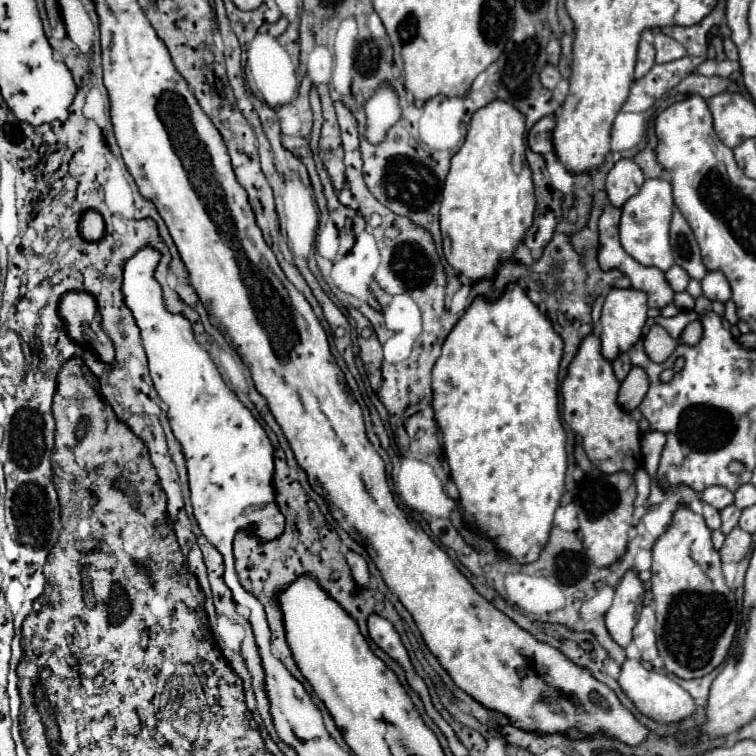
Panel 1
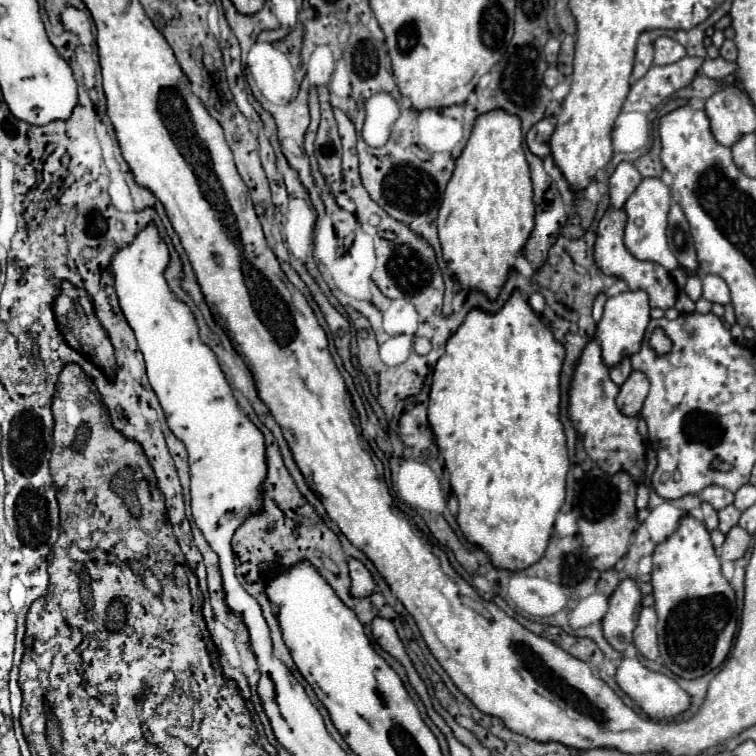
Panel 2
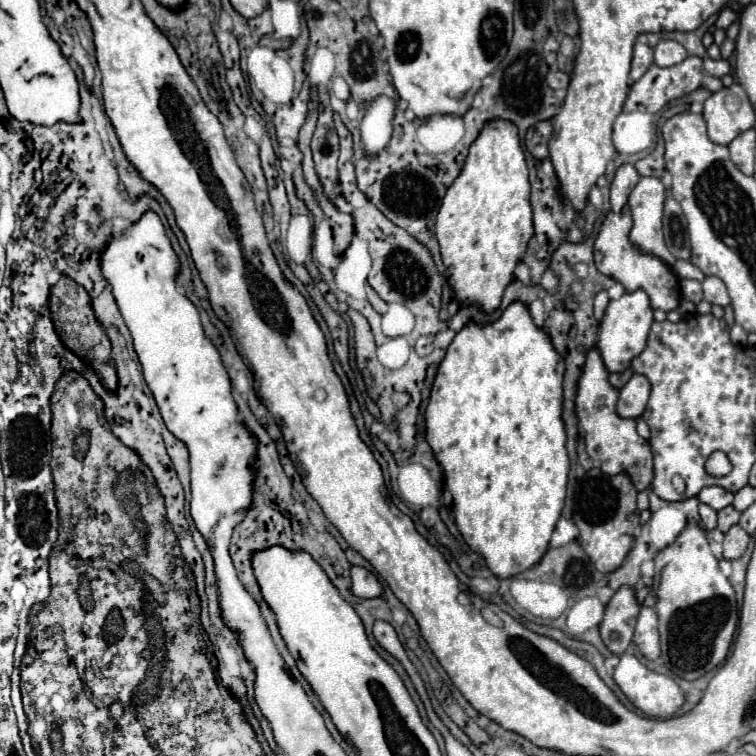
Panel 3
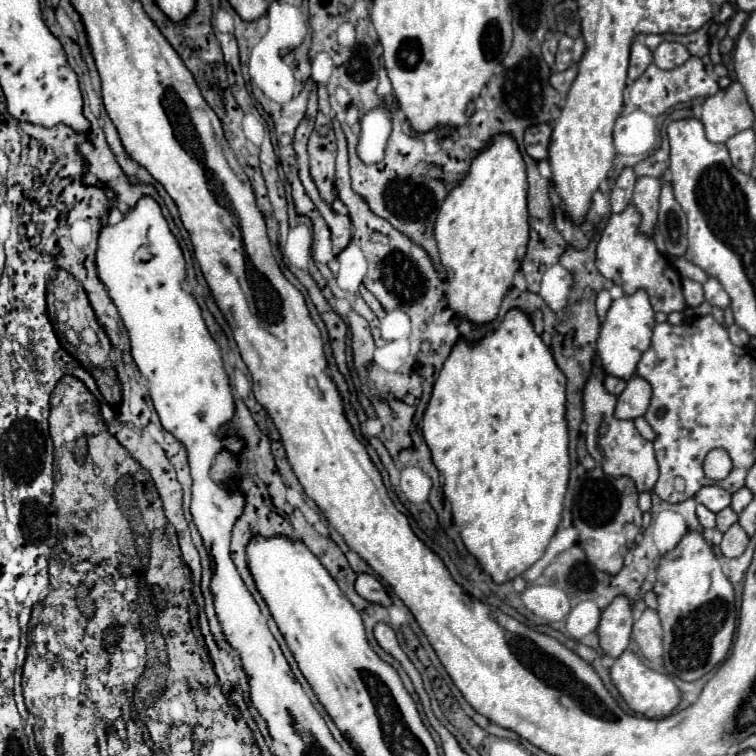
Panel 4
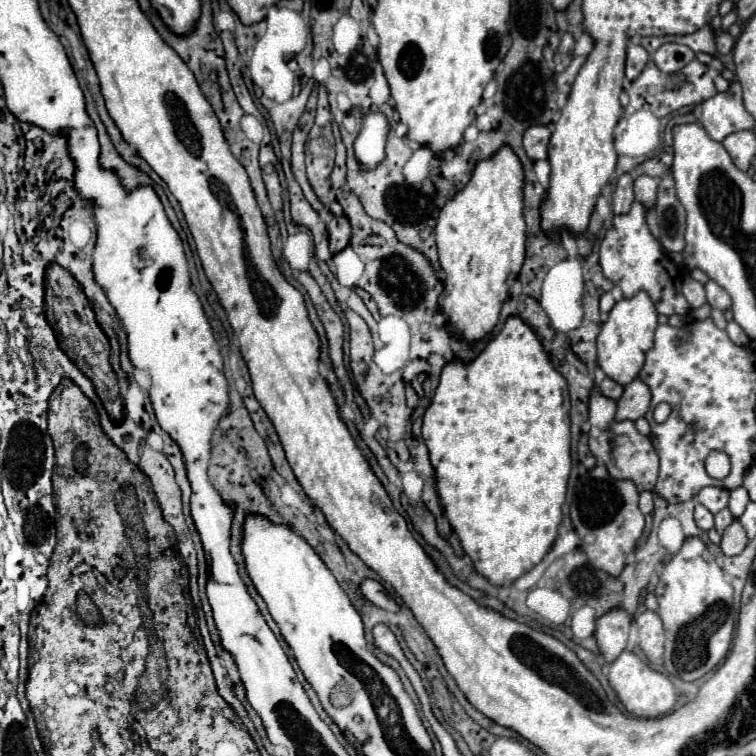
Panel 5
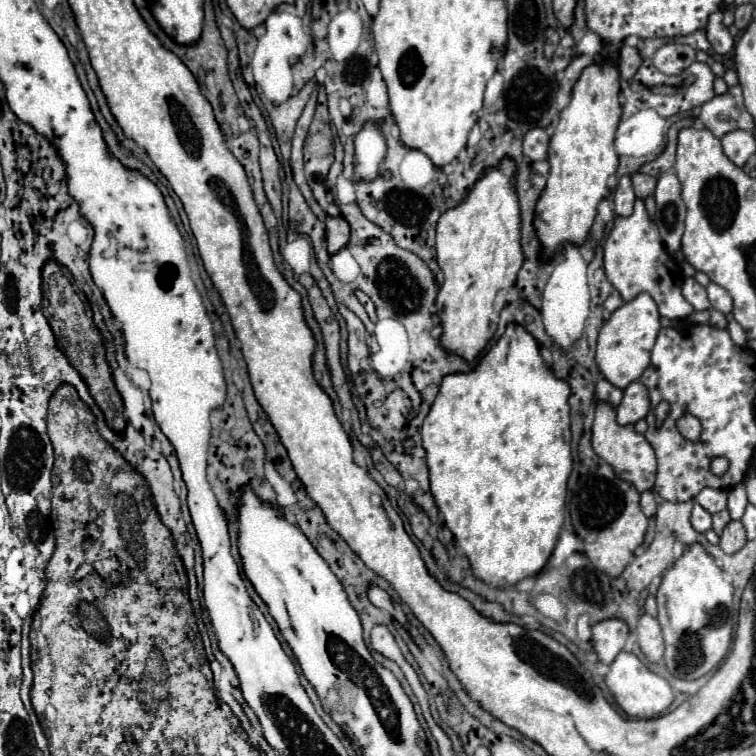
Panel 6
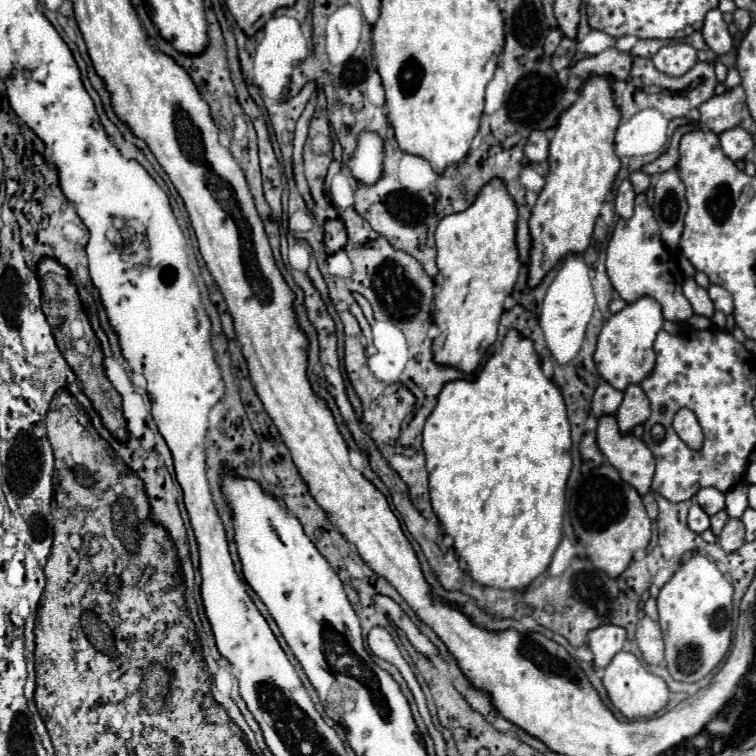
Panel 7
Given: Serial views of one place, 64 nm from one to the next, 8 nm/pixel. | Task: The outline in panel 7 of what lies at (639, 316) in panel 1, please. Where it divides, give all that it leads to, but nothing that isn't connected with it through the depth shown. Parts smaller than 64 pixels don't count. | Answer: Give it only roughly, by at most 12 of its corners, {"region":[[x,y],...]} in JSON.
{"region":[[650,296],[606,320],[594,362],[616,390],[654,366],[664,318]]}

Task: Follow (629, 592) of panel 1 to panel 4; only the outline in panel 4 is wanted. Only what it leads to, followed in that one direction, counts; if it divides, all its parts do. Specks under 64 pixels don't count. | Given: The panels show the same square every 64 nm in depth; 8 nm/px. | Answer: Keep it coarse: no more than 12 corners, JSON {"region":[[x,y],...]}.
{"region":[[616,596],[596,630],[600,646],[618,658],[628,648],[634,610]]}

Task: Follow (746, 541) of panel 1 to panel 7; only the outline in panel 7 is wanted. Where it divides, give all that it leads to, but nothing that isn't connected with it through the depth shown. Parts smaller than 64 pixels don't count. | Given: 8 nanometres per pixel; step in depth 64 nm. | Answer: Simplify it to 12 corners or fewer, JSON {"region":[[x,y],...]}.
{"region":[[730,518],[718,536],[726,552],[744,544],[744,524]]}

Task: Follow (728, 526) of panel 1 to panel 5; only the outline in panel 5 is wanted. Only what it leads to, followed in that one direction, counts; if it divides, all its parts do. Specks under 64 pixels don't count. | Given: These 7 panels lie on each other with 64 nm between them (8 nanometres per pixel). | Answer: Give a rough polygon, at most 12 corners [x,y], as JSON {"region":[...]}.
{"region":[[728,508],[714,516],[716,530],[722,532],[734,522]]}

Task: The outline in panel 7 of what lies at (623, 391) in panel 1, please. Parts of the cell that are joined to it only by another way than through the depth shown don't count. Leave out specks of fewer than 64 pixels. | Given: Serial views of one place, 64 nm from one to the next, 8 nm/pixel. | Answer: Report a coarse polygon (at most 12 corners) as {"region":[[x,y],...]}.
{"region":[[630,384],[616,412],[622,432],[650,416],[642,386]]}

